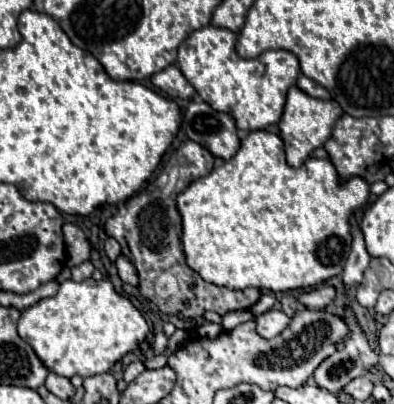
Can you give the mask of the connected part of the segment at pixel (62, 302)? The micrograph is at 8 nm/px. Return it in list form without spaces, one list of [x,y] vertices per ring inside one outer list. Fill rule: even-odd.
[[[66,280],[56,296],[44,298],[22,310],[18,320],[20,338],[32,346],[44,366],[58,376],[96,376],[108,372],[126,352],[138,348],[148,334],[148,324],[132,302],[120,296],[110,280]]]

